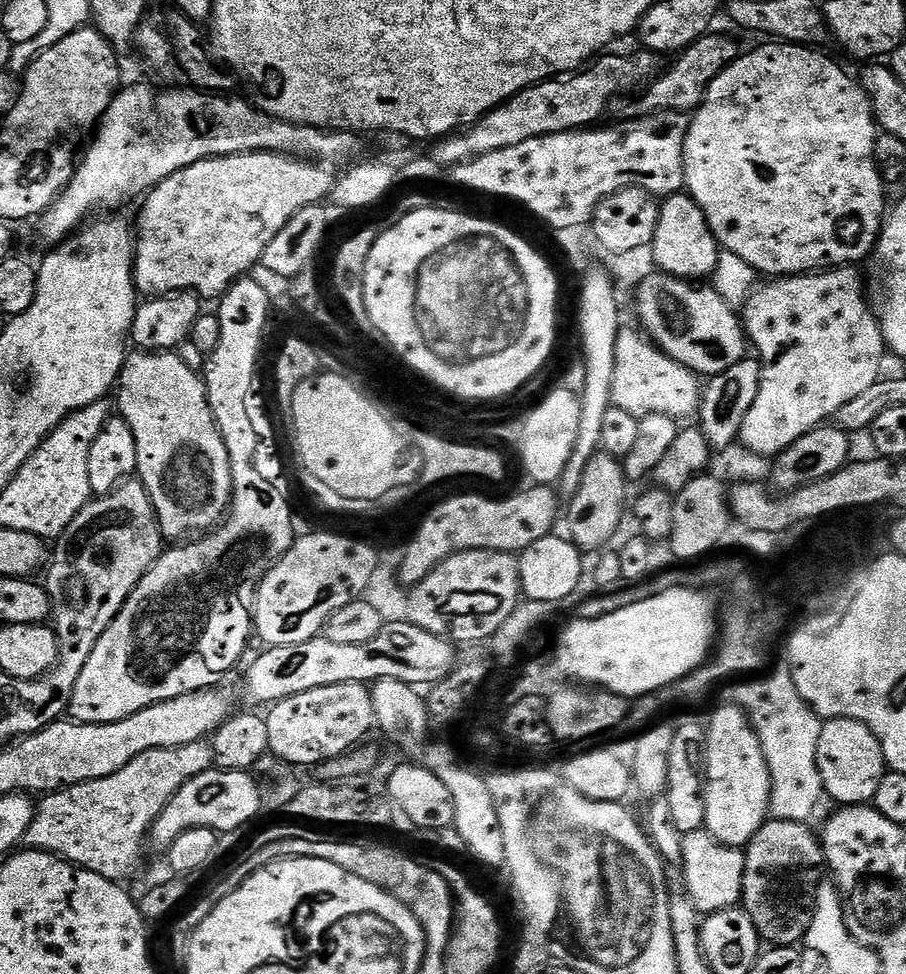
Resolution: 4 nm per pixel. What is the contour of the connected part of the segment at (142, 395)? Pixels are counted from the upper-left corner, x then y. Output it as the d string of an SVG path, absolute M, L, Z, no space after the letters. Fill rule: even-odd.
M132 350L124 357L124 369L120 371L115 396L120 403L119 419L134 430L134 446L138 446L135 475L156 511L161 533L169 541L176 542L183 537L180 536L183 532L188 535L185 537L192 538L217 527L232 503L232 467L226 442L208 405L208 391L201 373L190 370L175 351L153 354Z

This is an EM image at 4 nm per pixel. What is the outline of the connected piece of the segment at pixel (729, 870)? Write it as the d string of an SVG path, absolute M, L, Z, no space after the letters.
M699 828L693 832L683 833L681 838L682 860L679 867L684 870L684 888L689 900L694 902L694 906L701 914L726 910L737 907L741 903L744 894L744 852L739 848L731 848L722 842L718 842L704 828Z

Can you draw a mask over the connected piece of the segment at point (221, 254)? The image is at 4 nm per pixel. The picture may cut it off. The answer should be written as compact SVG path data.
M242 152L233 156L214 156L209 160L194 162L192 166L186 166L170 178L166 178L162 183L156 185L143 197L144 205L140 208L140 217L134 220L134 235L136 237L136 261L132 264L132 278L136 282L137 293L141 297L151 298L154 296L167 296L170 292L195 292L201 298L213 296L219 298L223 296L226 289L234 281L247 277L252 267L261 263L266 246L270 246L274 234L298 214L298 210L311 208L319 205L320 200L328 200L334 183L333 173L328 173L329 169L325 165L306 160L296 160L293 156L285 156L282 152Z

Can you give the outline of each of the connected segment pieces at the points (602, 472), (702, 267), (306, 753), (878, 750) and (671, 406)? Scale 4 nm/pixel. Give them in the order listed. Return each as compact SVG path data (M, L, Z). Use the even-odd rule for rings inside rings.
M606 451L597 452L596 457L586 466L578 490L570 498L569 504L572 505L568 508L569 533L567 532L567 535L577 548L588 553L595 548L600 550L611 545L608 543L615 538L616 531L624 520L624 512L626 516L626 505L629 503L627 486L629 487L624 475L623 463Z
M687 194L667 197L661 203L658 230L650 245L650 253L656 259L655 267L672 276L678 276L689 282L700 282L711 277L721 254L721 247L716 243L716 235L710 230L702 210L696 201Z
M340 682L337 685L318 686L305 693L271 705L266 712L266 730L270 737L268 750L271 755L287 762L296 760L333 760L351 752L361 743L376 723L372 689L367 683Z
M838 718L837 720L824 720L818 734L818 774L822 774L822 782L827 799L837 800L840 806L864 806L875 801L878 782L882 782L886 765L882 746L873 732L862 722Z
M624 326L616 333L612 407L637 417L666 414L678 422L684 422L687 416L695 417L700 411L701 377L682 366L682 362L674 362L674 358L657 348L643 331L633 328Z

